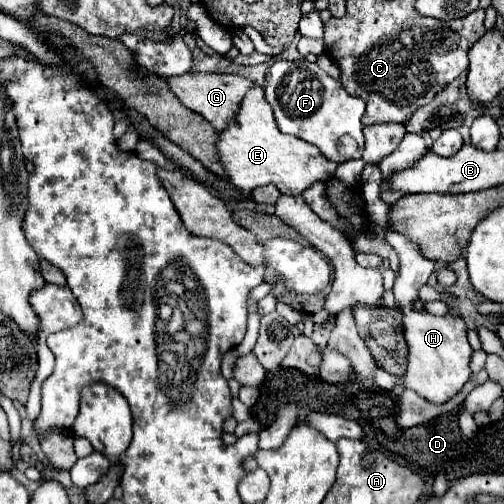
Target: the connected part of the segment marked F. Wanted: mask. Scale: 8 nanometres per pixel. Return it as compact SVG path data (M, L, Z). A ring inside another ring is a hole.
M306 59L276 61L266 73L264 93L282 133L300 137L316 145L322 155L334 163L362 157L364 135L360 119L364 115L364 101L350 97L344 91L342 83L318 69L316 63L310 63ZM346 135L350 139L342 139Z

